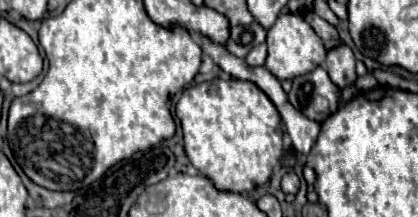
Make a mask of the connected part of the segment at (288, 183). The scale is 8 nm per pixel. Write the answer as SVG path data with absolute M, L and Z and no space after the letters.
M288 172L288 174L282 178L282 190L284 190L284 194L290 194L290 192L296 194L298 188L300 188L298 176L296 176L294 172Z

